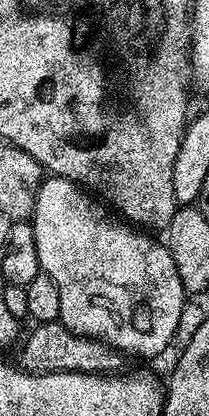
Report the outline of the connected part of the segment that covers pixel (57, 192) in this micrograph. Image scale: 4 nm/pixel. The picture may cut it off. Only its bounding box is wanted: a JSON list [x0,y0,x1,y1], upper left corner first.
[30,174,186,357]

